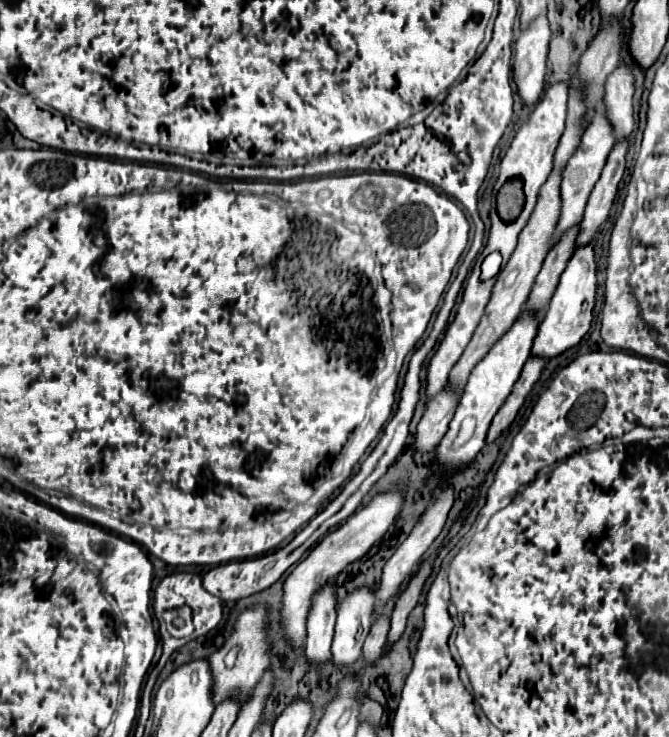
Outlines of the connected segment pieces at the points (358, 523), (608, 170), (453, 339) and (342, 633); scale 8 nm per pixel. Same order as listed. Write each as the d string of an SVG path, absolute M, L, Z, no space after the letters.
M395 489L395 491L385 491L379 493L371 499L371 503L367 507L363 507L361 511L353 513L345 523L341 523L335 531L327 533L319 545L309 553L309 557L299 563L293 573L287 577L285 581L285 595L283 595L283 623L285 623L285 633L289 637L289 641L299 649L303 645L305 639L305 621L307 621L307 613L311 607L311 597L335 575L339 575L349 563L353 563L355 559L363 557L371 545L375 541L379 541L387 529L393 525L397 513L401 511L401 505L405 501L405 491Z
M619 139L613 145L613 149L607 157L607 163L603 167L603 173L601 173L599 181L595 183L591 197L587 201L585 215L581 221L581 233L577 237L577 247L589 243L591 237L599 231L599 227L607 219L615 193L617 193L617 185L625 171L625 155L627 155L627 139Z
M471 271L469 279L467 279L467 285L465 285L465 291L463 291L461 305L459 305L459 309L457 309L457 313L455 313L455 319L453 319L453 323L447 327L443 341L439 343L435 355L431 357L429 371L427 371L427 395L429 395L429 397L435 397L435 395L443 389L443 385L445 385L447 379L449 379L449 371L451 371L453 365L459 361L459 357L461 357L461 353L465 351L469 339L473 337L473 333L475 333L477 325L479 325L479 319L483 317L485 305L487 305L489 297L491 297L491 287L493 287L493 281L481 281L479 277L475 277L475 271Z
M359 587L339 603L335 637L331 645L335 663L351 665L361 655L363 641L367 639L373 623L375 605L377 601L373 587Z

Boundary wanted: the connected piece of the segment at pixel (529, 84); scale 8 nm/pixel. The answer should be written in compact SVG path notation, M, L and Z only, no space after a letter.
M541 13L521 31L515 43L515 61L513 61L513 79L517 93L525 105L535 105L545 89L545 61L551 39L551 27L547 13Z

